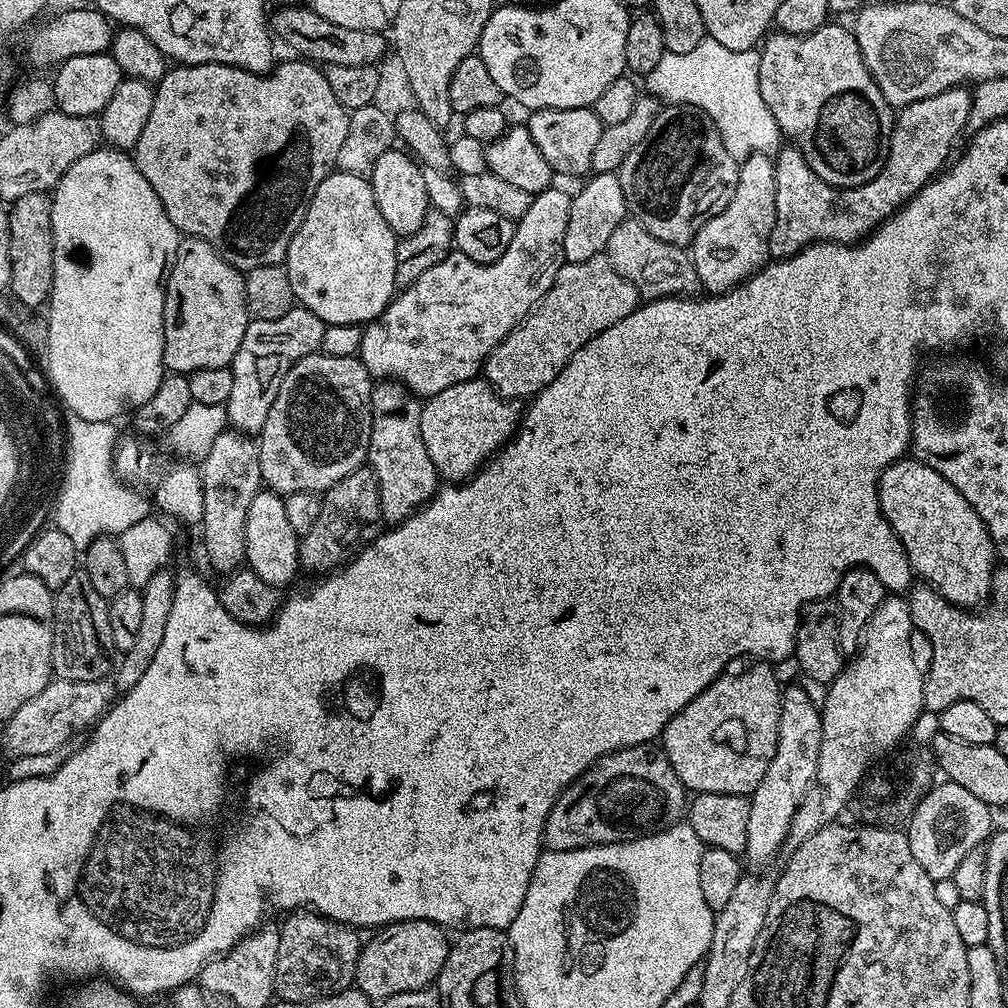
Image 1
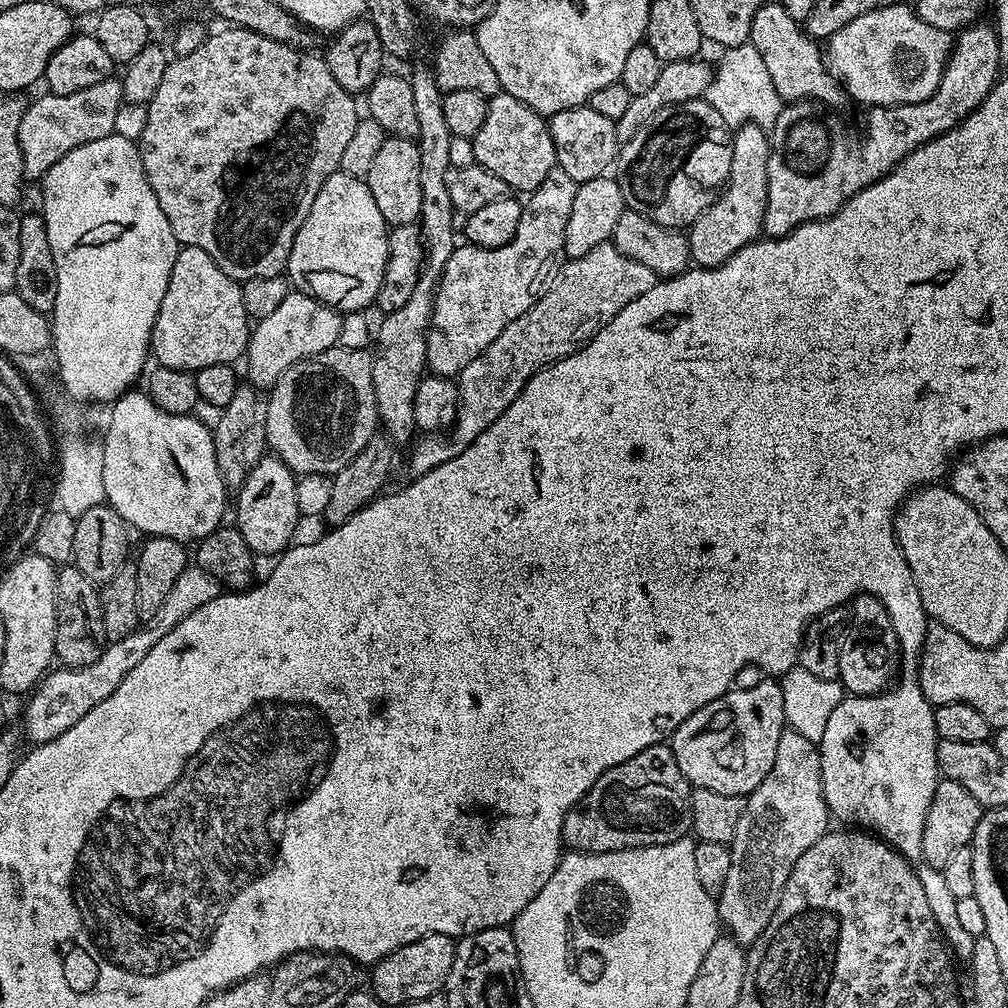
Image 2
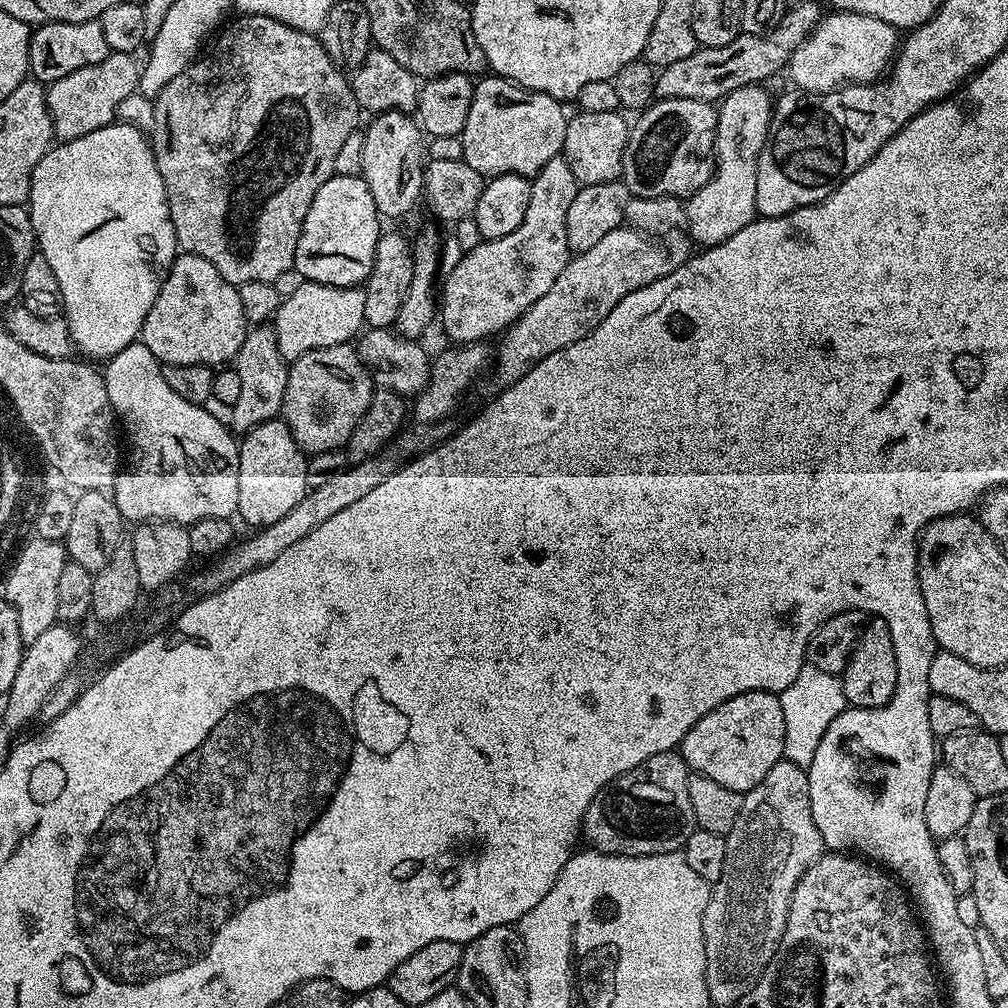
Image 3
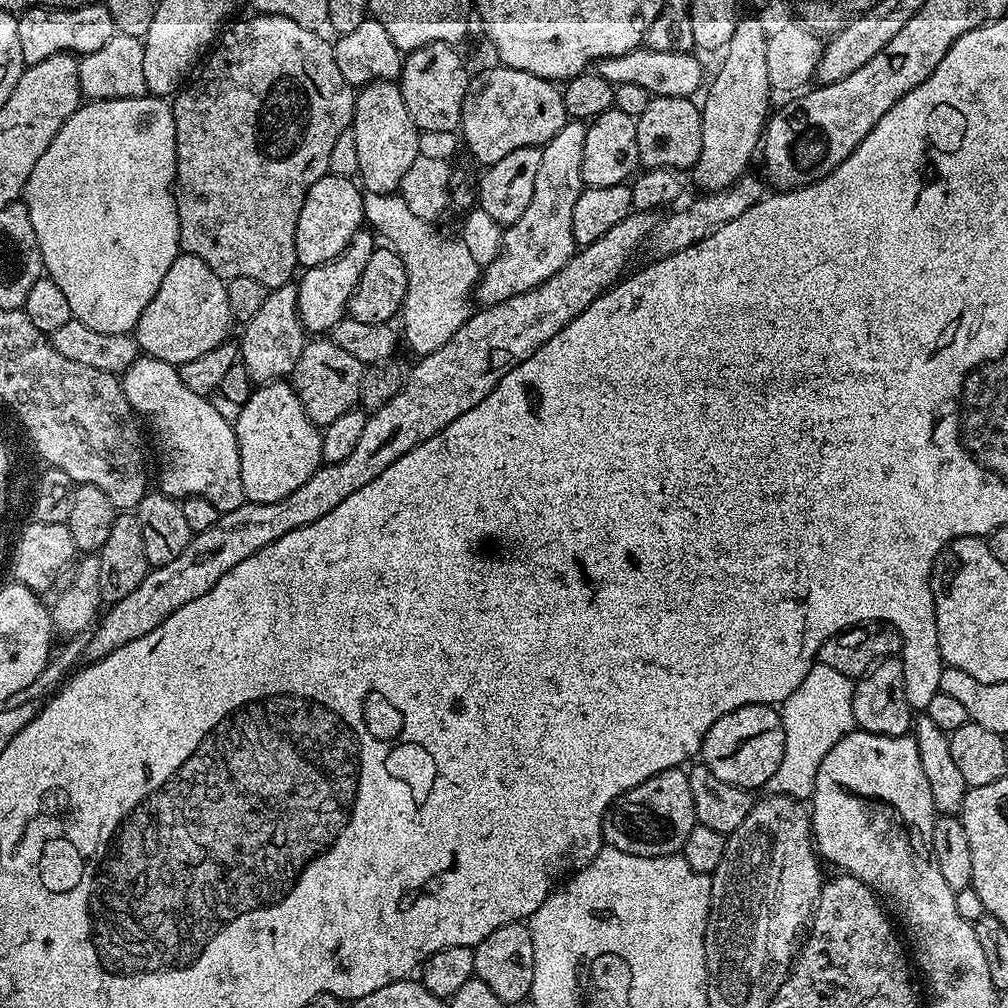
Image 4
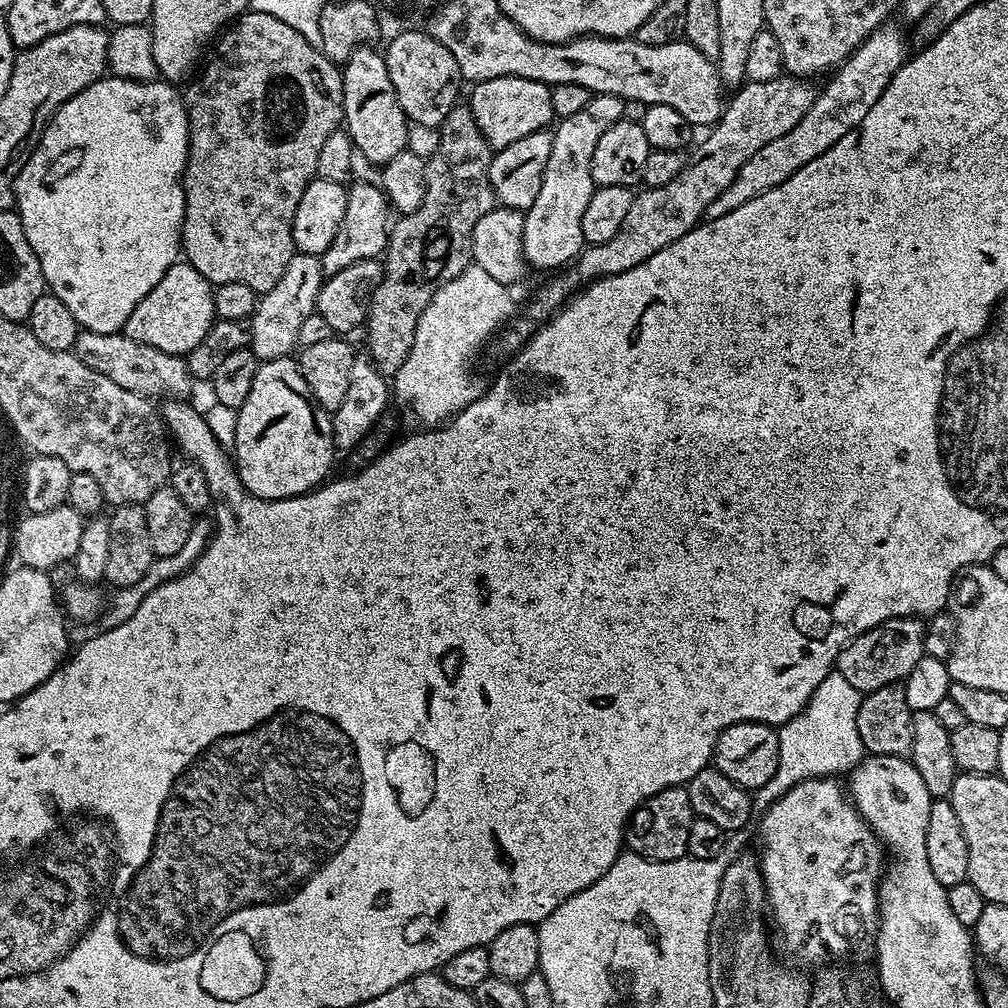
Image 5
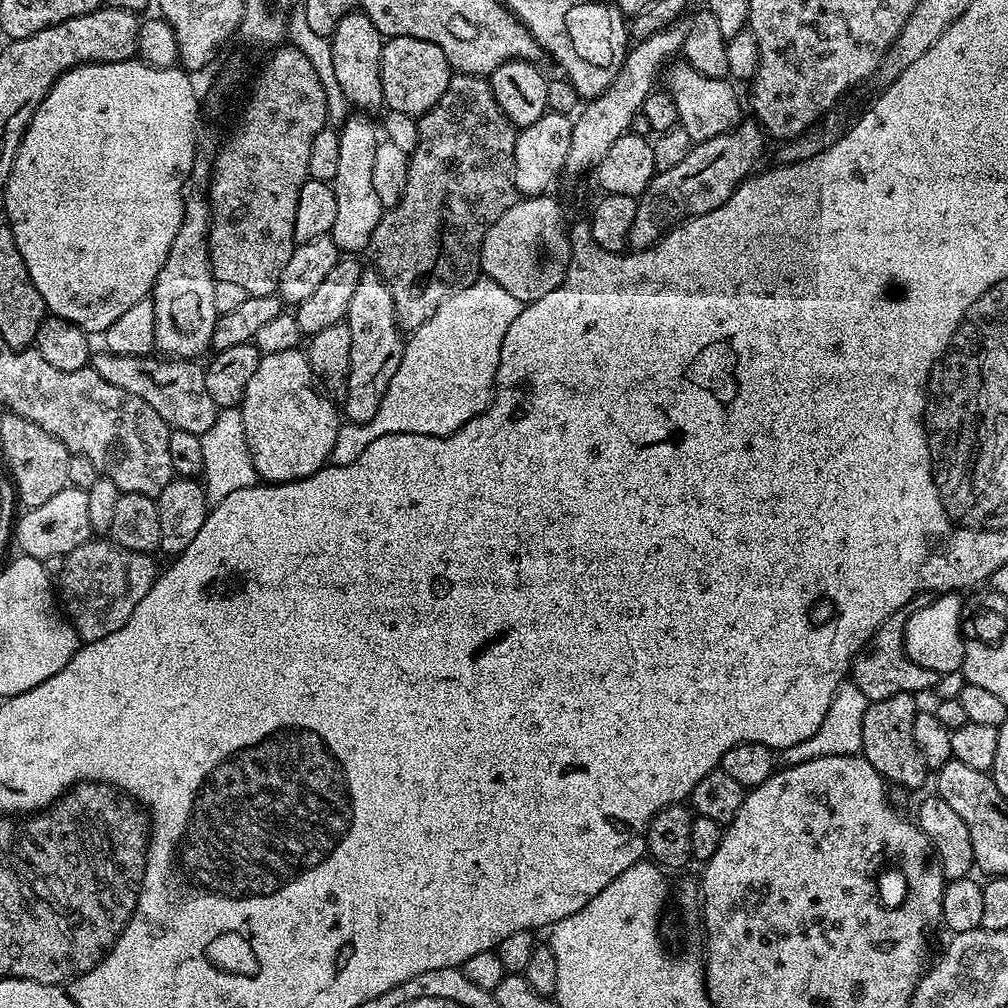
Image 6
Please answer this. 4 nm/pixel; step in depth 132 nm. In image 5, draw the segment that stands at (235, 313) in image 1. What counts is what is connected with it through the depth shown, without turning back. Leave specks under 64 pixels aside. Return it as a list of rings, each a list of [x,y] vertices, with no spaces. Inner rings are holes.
[[[187,262],[172,264],[170,270],[162,274],[162,282],[158,282],[158,286],[154,286],[154,290],[150,290],[150,294],[146,294],[146,298],[142,298],[138,306],[134,306],[134,314],[126,318],[122,331],[125,336],[134,338],[146,346],[154,346],[154,350],[166,350],[166,354],[187,357],[188,352],[194,350],[194,346],[198,346],[202,338],[206,338],[206,334],[217,319],[212,289],[213,285],[209,284],[208,279],[202,274],[198,274],[198,270],[194,270],[192,264]]]

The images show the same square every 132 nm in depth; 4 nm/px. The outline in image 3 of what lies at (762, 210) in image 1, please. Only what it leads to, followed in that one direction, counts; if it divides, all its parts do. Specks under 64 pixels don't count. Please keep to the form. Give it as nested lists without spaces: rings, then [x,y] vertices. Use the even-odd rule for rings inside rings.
[[[747,84],[734,90],[729,96],[719,101],[716,114],[716,168],[712,176],[698,191],[687,197],[684,204],[686,214],[686,232],[697,245],[711,246],[726,242],[742,226],[757,219],[756,199],[758,198],[758,158],[764,149],[764,143],[772,121],[773,97],[768,97],[767,87],[760,84]]]

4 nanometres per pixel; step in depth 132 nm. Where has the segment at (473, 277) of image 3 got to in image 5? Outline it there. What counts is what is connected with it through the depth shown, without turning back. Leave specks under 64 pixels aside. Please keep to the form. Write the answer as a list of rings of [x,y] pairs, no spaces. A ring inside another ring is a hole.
[[[596,94],[578,114],[559,121],[552,132],[550,158],[546,158],[546,170],[542,178],[542,190],[538,198],[524,212],[522,226],[522,250],[525,261],[536,268],[560,270],[571,265],[585,247],[582,238],[582,214],[594,191],[590,162],[594,158],[594,146],[598,138],[623,119],[625,101],[619,96]]]

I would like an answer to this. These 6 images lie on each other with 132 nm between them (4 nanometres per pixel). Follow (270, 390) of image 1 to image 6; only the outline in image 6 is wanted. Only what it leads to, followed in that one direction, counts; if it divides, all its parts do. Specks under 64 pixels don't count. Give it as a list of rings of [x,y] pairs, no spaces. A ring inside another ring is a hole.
[[[352,114],[338,131],[338,174],[331,180],[336,207],[334,226],[330,233],[334,246],[344,254],[360,254],[372,243],[372,235],[385,209],[378,202],[374,190],[374,150],[378,143],[378,128],[364,114]],[[377,132],[377,136],[376,136]]]

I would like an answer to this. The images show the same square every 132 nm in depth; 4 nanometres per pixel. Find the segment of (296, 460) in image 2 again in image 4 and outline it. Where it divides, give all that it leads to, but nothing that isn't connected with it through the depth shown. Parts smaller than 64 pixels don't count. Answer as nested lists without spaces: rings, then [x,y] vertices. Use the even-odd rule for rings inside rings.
[[[316,338],[305,343],[302,354],[294,366],[290,377],[292,389],[298,394],[306,414],[318,426],[334,422],[341,414],[346,414],[360,402],[360,383],[365,365],[358,362],[351,354],[346,354],[330,338]]]

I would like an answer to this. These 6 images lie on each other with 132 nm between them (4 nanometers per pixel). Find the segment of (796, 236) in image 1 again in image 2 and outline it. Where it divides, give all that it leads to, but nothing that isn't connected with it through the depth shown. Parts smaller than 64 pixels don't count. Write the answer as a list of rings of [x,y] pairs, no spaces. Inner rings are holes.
[[[977,22],[975,24],[969,24],[967,28],[963,29],[963,31],[955,37],[952,45],[952,53],[948,55],[948,61],[944,67],[944,73],[940,79],[938,90],[934,90],[934,94],[930,94],[930,98],[926,98],[922,102],[914,102],[913,104],[895,104],[889,108],[869,107],[867,111],[865,111],[868,113],[864,116],[864,125],[860,128],[860,136],[842,117],[835,116],[835,114],[832,113],[835,111],[829,110],[823,104],[818,104],[810,100],[797,100],[789,103],[787,106],[781,107],[778,122],[772,125],[770,129],[772,153],[768,159],[768,197],[766,198],[763,235],[768,238],[789,236],[798,226],[809,224],[811,220],[827,220],[828,217],[833,216],[854,194],[858,194],[866,186],[870,186],[874,182],[881,180],[883,176],[887,176],[888,173],[901,164],[915,148],[921,148],[926,142],[930,142],[936,136],[942,135],[943,132],[949,132],[954,126],[958,126],[963,122],[965,118],[988,97],[990,90],[995,86],[996,81],[999,80],[1002,75],[1002,67],[999,62],[999,38],[996,34],[995,27],[993,27],[991,23],[984,23],[985,22]]]

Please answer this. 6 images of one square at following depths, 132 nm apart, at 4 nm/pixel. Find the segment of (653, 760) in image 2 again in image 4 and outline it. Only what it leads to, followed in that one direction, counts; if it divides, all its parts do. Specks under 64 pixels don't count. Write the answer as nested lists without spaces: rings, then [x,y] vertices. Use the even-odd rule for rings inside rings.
[[[671,768],[622,793],[612,803],[604,815],[604,844],[635,856],[674,856],[683,849],[695,825],[687,771]]]

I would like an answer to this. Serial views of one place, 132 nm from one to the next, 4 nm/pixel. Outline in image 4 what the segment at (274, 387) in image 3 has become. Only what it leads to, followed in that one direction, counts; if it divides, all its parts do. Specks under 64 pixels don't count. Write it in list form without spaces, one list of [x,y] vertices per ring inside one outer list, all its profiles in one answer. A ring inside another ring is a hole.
[[[289,282],[271,289],[258,314],[243,325],[241,332],[244,333],[238,339],[238,360],[244,365],[246,374],[250,374],[253,385],[270,384],[273,380],[291,377],[306,343],[306,333],[298,314],[296,284]]]

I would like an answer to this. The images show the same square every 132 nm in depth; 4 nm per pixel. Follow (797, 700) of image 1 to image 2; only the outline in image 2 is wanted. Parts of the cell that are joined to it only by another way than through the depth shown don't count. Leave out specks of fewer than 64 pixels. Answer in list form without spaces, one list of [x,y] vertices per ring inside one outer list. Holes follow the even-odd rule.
[[[786,730],[782,738],[778,738],[778,751],[774,754],[774,766],[770,766],[770,774],[762,778],[759,786],[744,801],[742,818],[738,818],[738,830],[734,830],[734,838],[730,845],[730,870],[726,874],[726,886],[722,886],[718,897],[718,920],[728,927],[727,935],[740,943],[750,946],[766,930],[770,918],[774,918],[774,910],[778,910],[778,898],[782,898],[782,890],[786,886],[786,878],[790,878],[790,870],[794,870],[794,862],[818,842],[824,833],[829,831],[830,813],[824,797],[824,779],[822,778],[822,762],[817,741],[802,738],[802,734]]]

